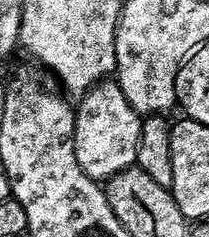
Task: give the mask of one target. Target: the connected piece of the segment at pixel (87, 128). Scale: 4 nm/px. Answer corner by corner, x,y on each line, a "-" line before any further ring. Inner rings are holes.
104,79
98,85
91,86
78,98
75,111
75,154
81,171
94,181
120,173
135,165
135,152
139,146
139,126
141,114
125,99
118,81
-
79,101
79,105
78,105

